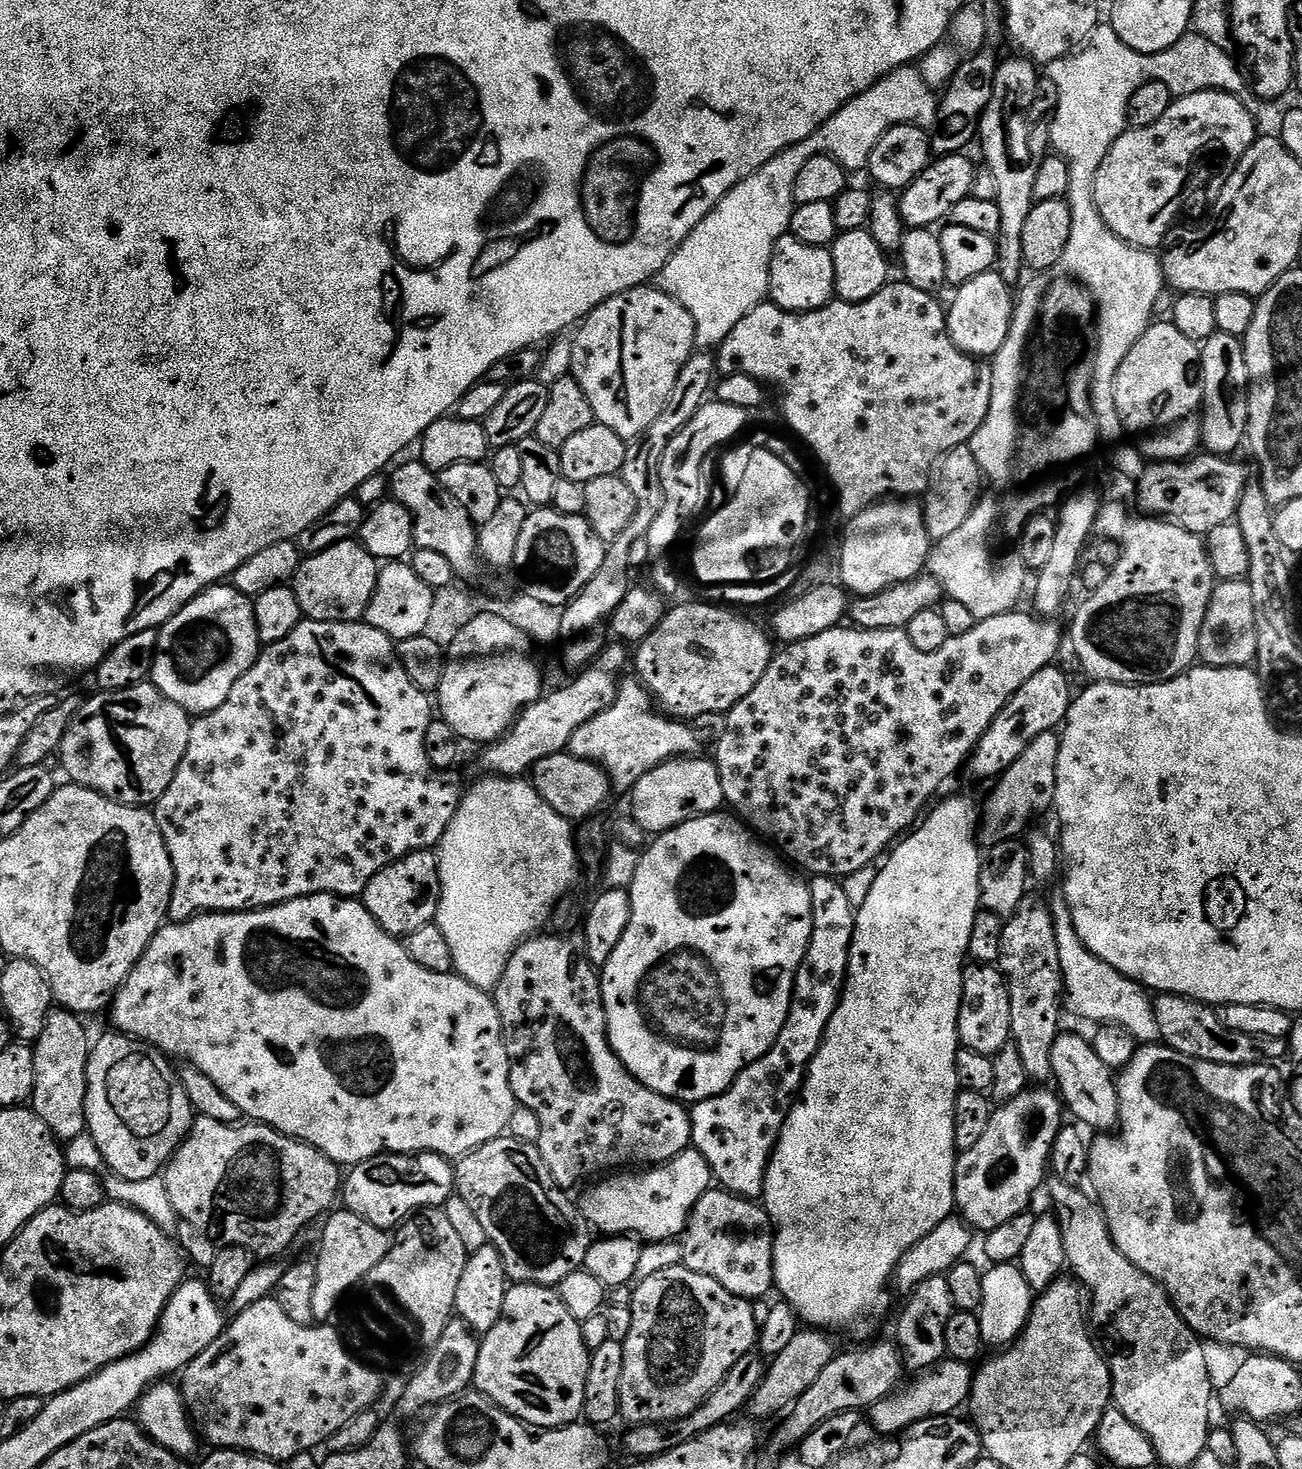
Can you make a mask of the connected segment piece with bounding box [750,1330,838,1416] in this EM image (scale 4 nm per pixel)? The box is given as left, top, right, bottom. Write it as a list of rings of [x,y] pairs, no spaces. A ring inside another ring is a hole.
[[[798,1330],[787,1344],[786,1350],[771,1357],[764,1380],[758,1385],[750,1401],[750,1412],[756,1416],[768,1416],[771,1412],[783,1413],[785,1409],[795,1404],[799,1396],[806,1394],[810,1386],[814,1386],[818,1374],[822,1374],[822,1370],[830,1366],[832,1357],[837,1355],[838,1348],[832,1345],[831,1339],[833,1340],[833,1337],[824,1330]]]

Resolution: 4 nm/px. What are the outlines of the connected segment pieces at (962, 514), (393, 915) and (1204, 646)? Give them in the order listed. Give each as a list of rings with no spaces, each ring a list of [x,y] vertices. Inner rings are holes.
[[[967,444],[955,447],[942,458],[938,458],[938,462],[931,467],[928,475],[928,491],[924,494],[927,502],[923,507],[924,521],[930,540],[935,542],[954,534],[955,530],[966,522],[966,518],[970,516],[981,499],[982,486],[984,487],[984,479],[980,467]]]
[[[435,851],[407,852],[402,859],[378,870],[378,874],[370,878],[362,902],[380,927],[397,938],[433,923],[440,905],[440,864]]]
[[[1247,579],[1222,580],[1216,585],[1202,622],[1199,659],[1210,668],[1246,668],[1256,660],[1258,622],[1254,614],[1254,590]]]

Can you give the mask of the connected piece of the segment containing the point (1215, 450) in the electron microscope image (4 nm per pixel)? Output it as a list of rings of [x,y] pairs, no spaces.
[[[1217,331],[1203,341],[1200,359],[1204,385],[1200,425],[1202,444],[1211,455],[1228,458],[1239,444],[1245,443],[1248,430],[1248,367],[1243,339]]]

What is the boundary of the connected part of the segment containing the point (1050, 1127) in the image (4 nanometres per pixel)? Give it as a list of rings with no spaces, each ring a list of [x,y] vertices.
[[[1032,1086],[1018,1094],[1018,1098],[1001,1103],[993,1111],[990,1127],[981,1141],[957,1157],[956,1208],[961,1219],[975,1231],[982,1230],[984,1234],[993,1232],[998,1226],[1027,1211],[1032,1196],[1040,1186],[1043,1187],[1054,1140],[1066,1120],[1066,1109],[1059,1095],[1050,1089],[1048,1086]]]

